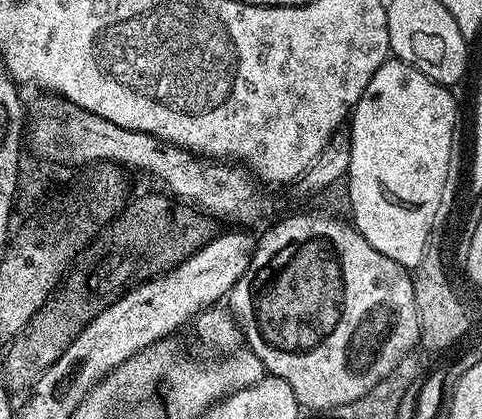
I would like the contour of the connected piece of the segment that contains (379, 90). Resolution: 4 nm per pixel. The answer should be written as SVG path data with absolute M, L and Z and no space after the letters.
M386 60L375 76L371 76L363 96L359 96L347 126L351 140L347 183L349 206L353 209L352 225L365 237L367 244L371 244L371 248L406 268L414 268L423 260L425 229L439 212L439 200L445 198L441 182L445 182L447 160L455 156L453 129L457 126L457 102L453 93L450 87L423 76L423 72L411 64Z

